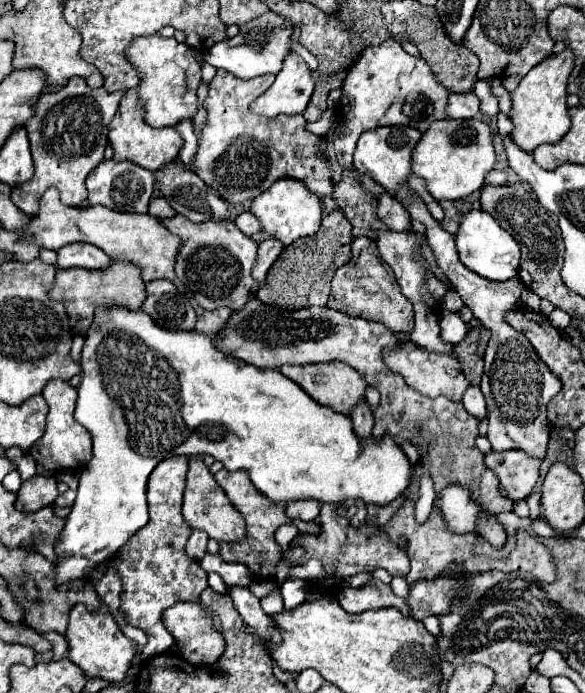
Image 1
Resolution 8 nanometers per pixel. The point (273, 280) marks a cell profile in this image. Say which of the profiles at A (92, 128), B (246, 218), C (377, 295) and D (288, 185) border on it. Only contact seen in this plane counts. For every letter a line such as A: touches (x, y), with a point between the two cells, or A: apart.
A: apart
B: apart
C: touches (337, 269)
D: touches (307, 235)

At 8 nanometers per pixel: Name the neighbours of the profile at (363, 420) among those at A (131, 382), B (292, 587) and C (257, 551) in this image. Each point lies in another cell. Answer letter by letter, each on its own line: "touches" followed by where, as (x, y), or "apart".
A: touches (355, 433)
B: apart
C: apart

